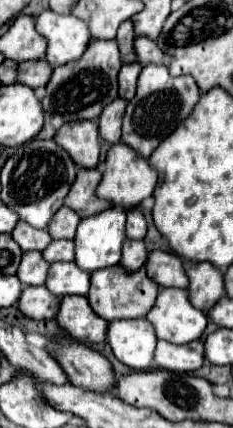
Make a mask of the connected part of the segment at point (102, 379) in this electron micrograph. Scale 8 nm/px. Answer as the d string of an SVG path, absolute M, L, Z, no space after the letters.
M55 343L55 359L77 387L105 393L115 389L113 365L81 343Z

